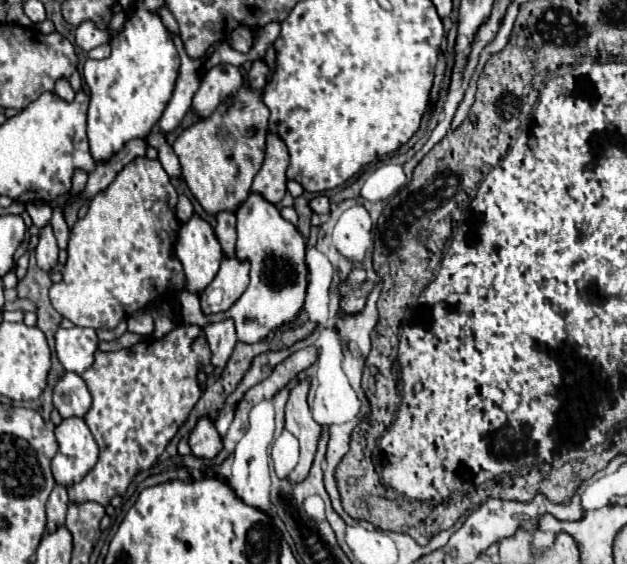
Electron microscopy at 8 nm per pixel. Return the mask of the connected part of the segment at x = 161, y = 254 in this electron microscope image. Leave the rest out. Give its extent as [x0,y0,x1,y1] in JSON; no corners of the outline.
[50,156,186,330]

